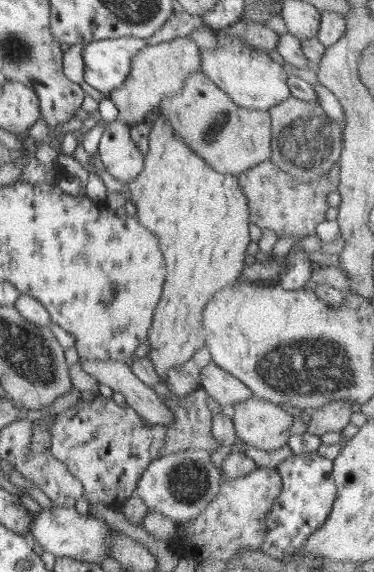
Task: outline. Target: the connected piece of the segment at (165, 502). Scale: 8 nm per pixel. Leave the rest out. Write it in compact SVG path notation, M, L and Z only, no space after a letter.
M190 448L152 460L135 484L135 494L151 511L158 511L175 523L186 523L198 517L219 491L220 470L210 452L200 448Z

